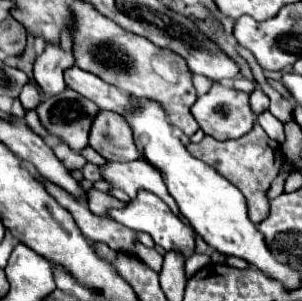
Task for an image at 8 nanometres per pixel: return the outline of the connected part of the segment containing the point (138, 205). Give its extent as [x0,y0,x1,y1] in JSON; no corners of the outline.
[109,191,195,257]

